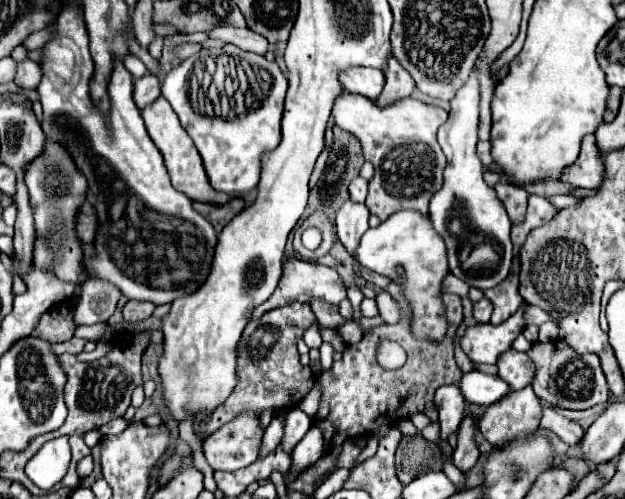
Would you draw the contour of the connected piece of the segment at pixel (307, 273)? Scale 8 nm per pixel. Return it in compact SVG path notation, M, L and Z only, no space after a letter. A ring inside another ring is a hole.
M289 258L283 262L283 274L281 280L275 288L275 292L261 304L257 306L257 310L253 312L253 318L259 318L261 314L265 314L267 310L273 308L281 308L287 306L289 302L309 302L309 298L323 298L331 304L339 304L345 298L345 286L343 280L339 278L339 274L329 268L329 266L321 266L321 264L313 264L313 262L305 262L305 260L297 260L297 258Z

